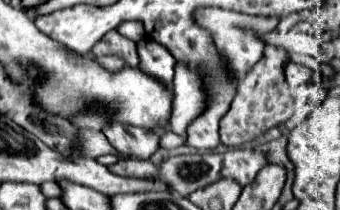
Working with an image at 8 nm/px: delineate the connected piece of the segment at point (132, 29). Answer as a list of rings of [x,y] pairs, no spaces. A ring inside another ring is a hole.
[[[124,22],[118,26],[118,34],[128,40],[138,42],[144,36],[144,26],[140,26],[140,22]]]

